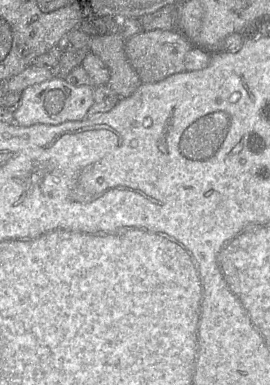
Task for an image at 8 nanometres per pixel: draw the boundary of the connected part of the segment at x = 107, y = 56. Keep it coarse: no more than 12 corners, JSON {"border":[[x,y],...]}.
{"border":[[72,30],[63,44],[87,49],[110,71],[107,86],[119,98],[142,84],[116,31],[90,36]]}

